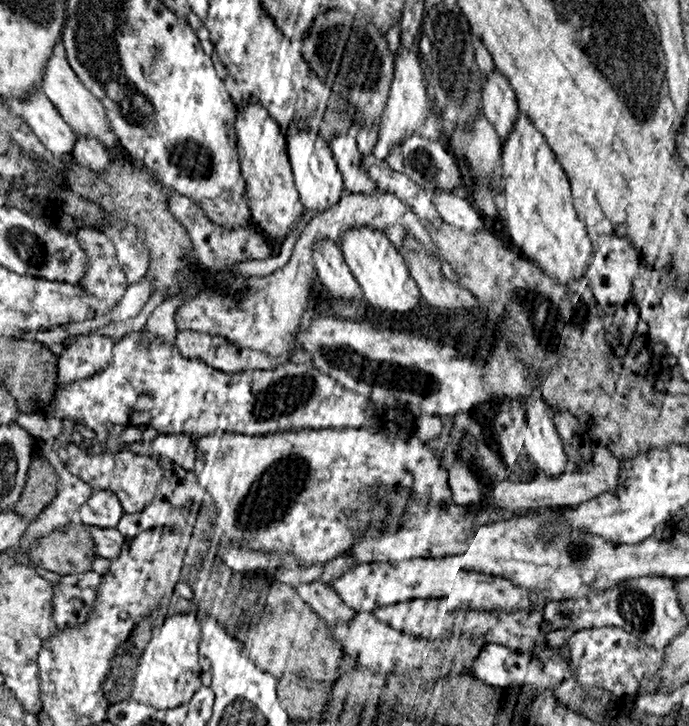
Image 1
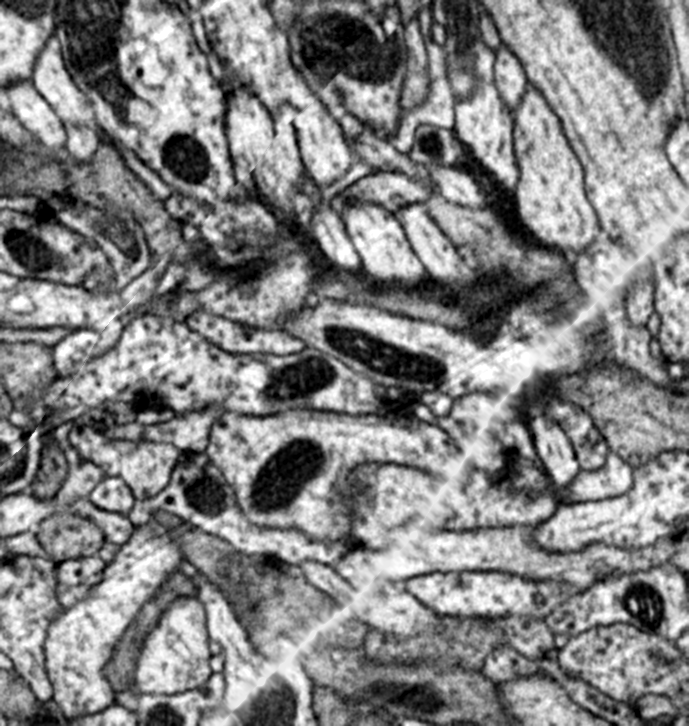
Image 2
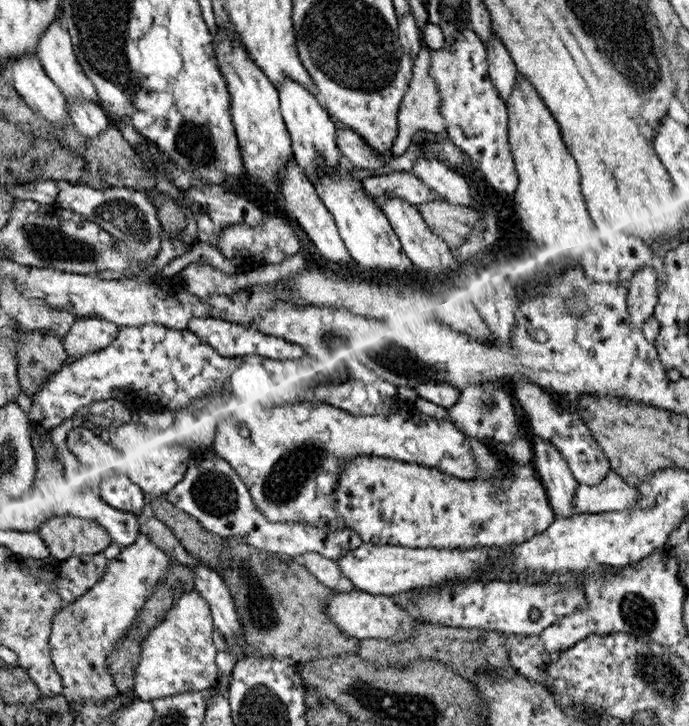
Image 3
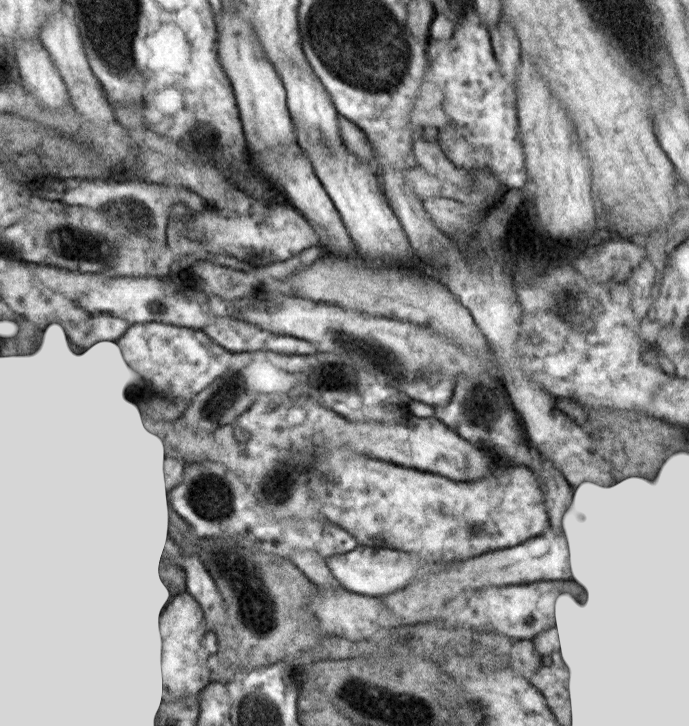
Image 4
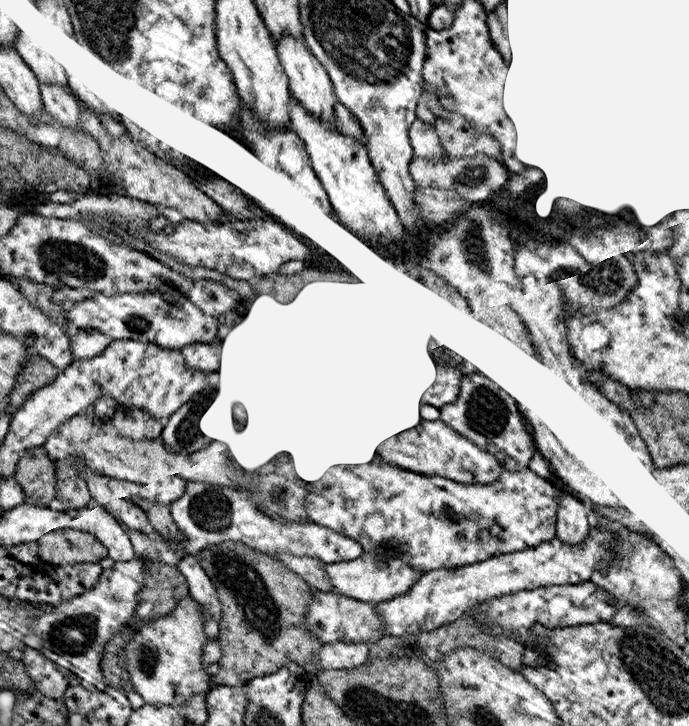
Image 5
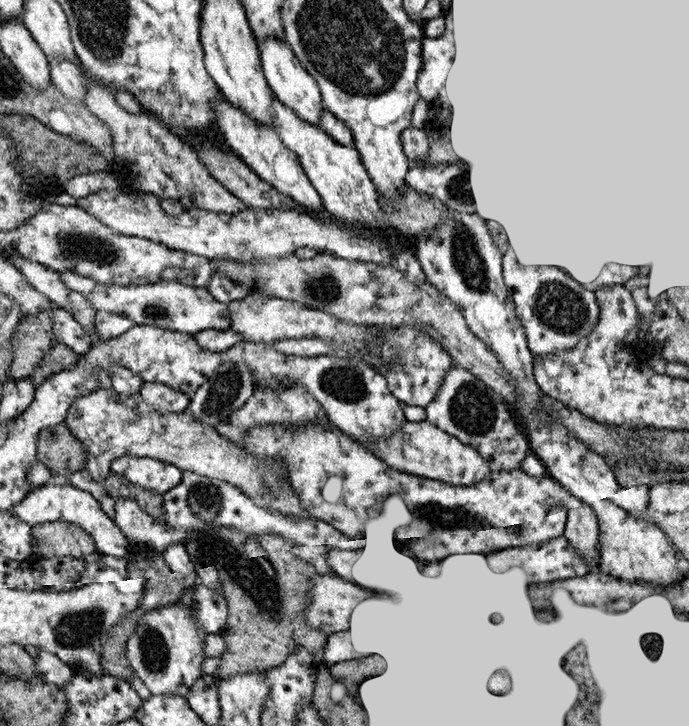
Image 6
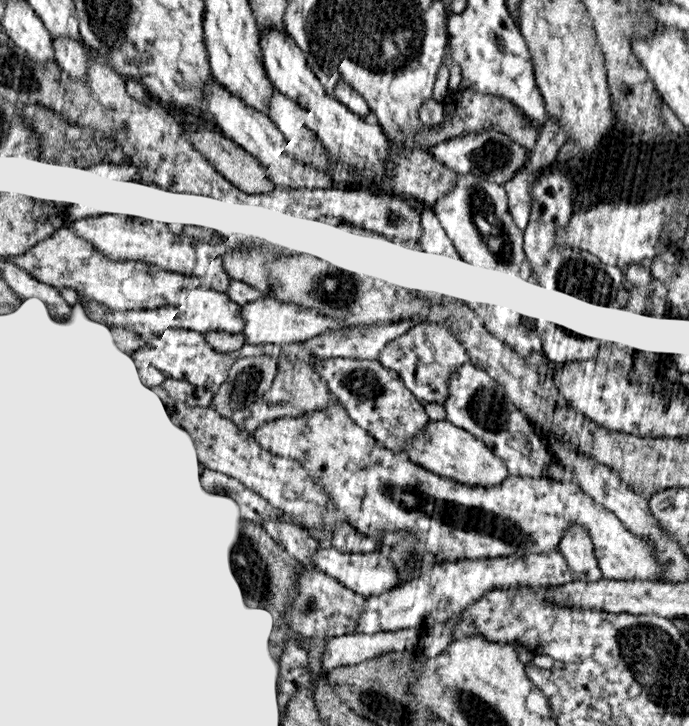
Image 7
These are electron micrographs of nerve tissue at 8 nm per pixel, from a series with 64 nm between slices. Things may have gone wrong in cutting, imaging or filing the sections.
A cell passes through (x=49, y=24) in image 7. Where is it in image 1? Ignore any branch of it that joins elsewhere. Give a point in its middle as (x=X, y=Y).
(x=85, y=113)

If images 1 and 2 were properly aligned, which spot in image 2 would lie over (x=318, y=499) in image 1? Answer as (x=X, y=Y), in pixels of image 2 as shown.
(x=326, y=484)

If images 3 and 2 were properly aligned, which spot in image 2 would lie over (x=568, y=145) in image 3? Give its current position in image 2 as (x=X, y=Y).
(x=576, y=141)

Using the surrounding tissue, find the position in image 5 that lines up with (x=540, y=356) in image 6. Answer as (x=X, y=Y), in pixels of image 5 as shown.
(x=582, y=326)

